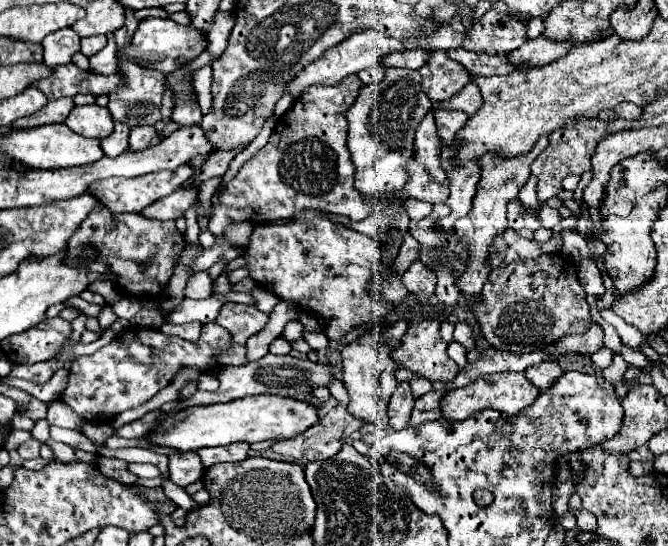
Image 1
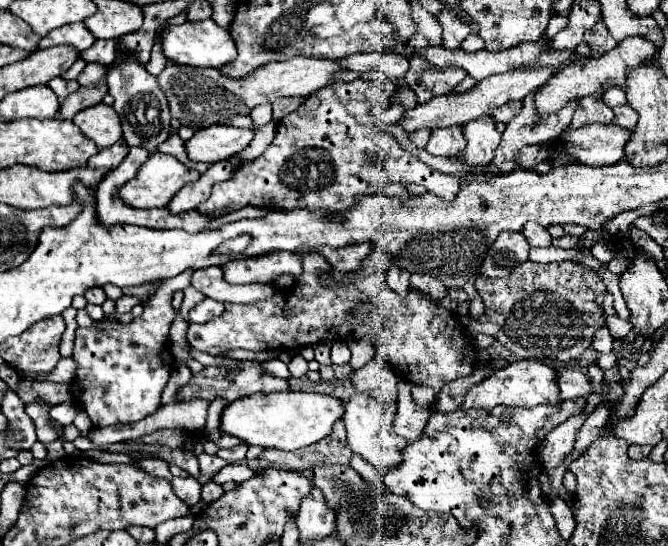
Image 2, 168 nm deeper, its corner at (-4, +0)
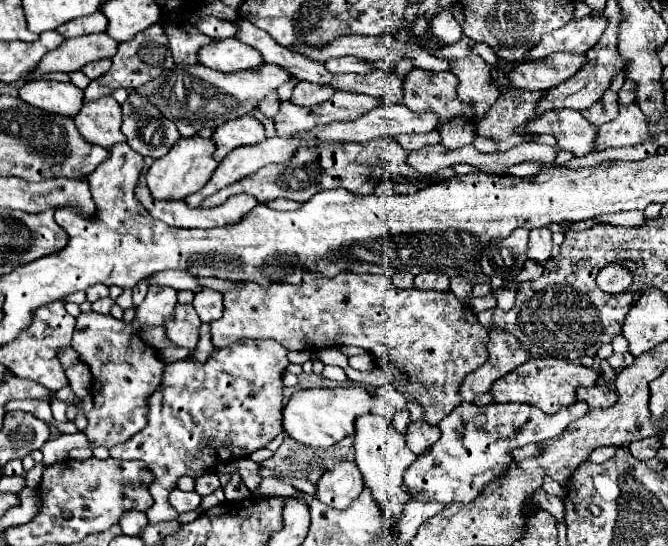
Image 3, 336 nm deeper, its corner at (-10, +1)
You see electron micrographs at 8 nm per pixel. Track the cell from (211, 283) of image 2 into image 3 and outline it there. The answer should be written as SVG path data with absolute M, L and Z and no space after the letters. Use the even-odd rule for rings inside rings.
M160 271L160 273L148 275L146 281L148 281L148 287L154 287L154 285L170 285L176 291L190 289L190 291L198 293L198 291L204 289L198 283L198 279L192 273L188 273L188 271Z

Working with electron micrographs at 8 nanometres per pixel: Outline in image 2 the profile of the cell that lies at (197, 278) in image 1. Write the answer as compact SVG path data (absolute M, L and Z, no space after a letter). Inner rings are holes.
M188 286L188 288L184 290L184 300L182 300L182 304L180 304L180 314L182 314L182 318L184 318L186 322L190 322L190 318L188 318L190 308L196 306L202 298L204 298L204 294L200 294L200 292L198 292L196 288L192 288L192 286Z

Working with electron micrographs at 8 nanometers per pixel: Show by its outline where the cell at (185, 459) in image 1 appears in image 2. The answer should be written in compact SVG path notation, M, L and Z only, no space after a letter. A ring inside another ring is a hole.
M194 476L188 478L172 478L172 488L174 494L178 498L182 498L182 502L186 502L186 506L194 506L194 502L200 502L200 484Z

